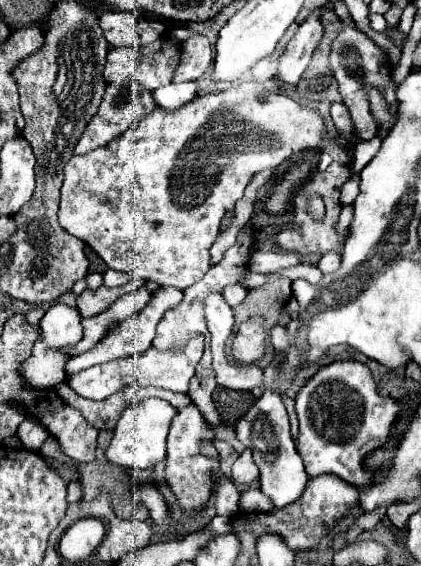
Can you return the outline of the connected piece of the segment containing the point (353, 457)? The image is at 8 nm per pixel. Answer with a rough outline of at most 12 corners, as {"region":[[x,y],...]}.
{"region":[[357,360],[319,368],[295,396],[307,474],[355,488],[401,404]]}

